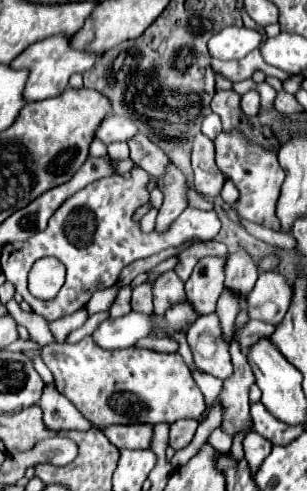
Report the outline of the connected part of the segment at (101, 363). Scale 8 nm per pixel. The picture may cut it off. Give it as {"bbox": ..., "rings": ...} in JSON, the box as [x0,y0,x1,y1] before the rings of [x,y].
{"bbox":[41,335,205,429],"rings":[[[87,335],[75,345],[49,343],[41,349],[41,357],[53,373],[55,389],[65,395],[95,429],[127,423],[175,423],[177,419],[185,417],[197,419],[205,409],[205,397],[199,387],[195,387],[189,369],[185,361],[181,361],[179,353],[157,353],[149,349],[105,351],[93,343],[91,335]]]}

